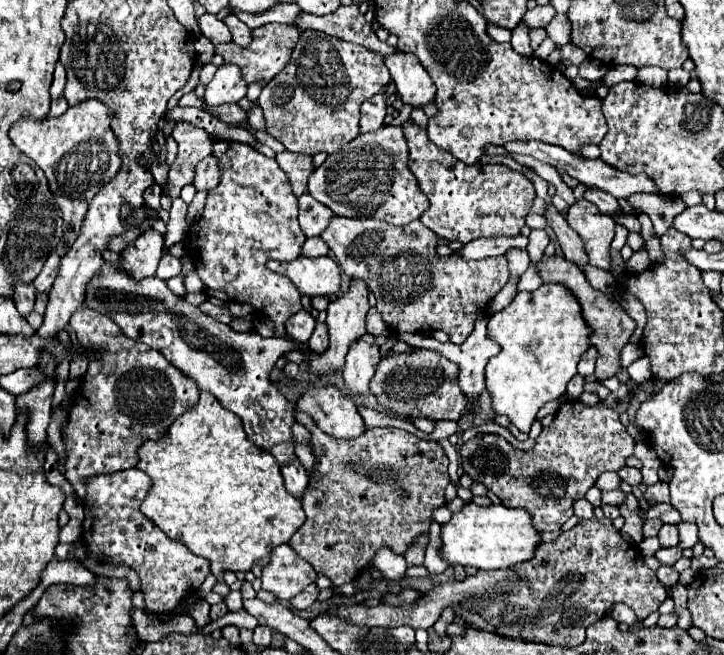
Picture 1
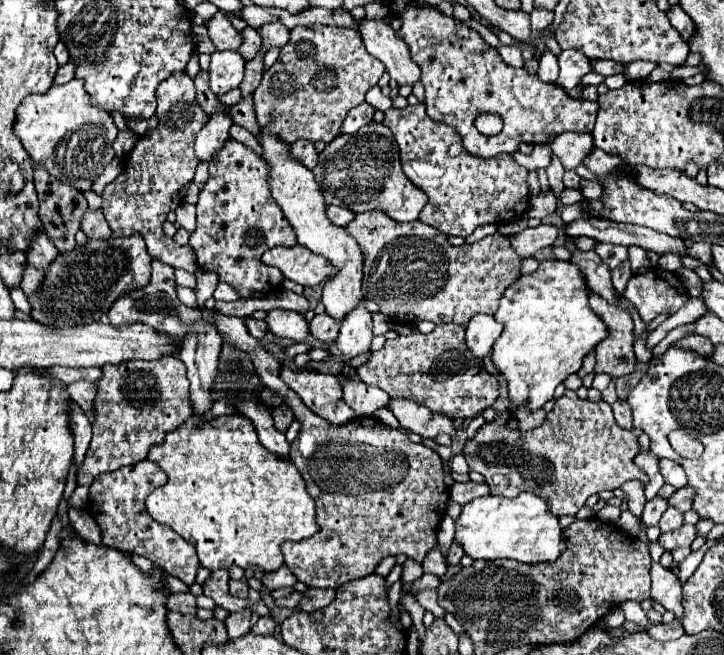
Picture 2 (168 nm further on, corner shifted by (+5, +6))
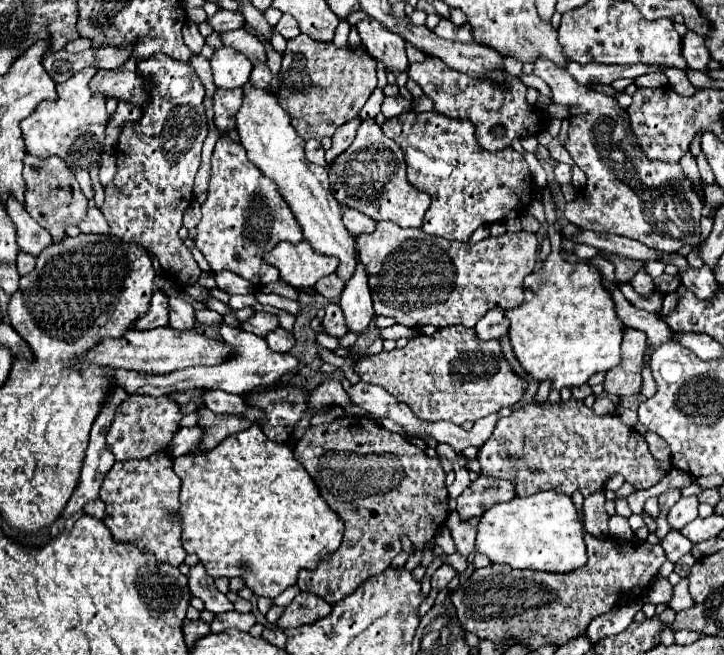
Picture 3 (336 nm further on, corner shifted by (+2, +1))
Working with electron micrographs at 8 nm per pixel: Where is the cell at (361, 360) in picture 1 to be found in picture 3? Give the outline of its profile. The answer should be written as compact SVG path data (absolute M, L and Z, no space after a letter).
M362 265L356 267L356 273L352 275L350 283L346 283L340 297L340 307L344 311L348 331L354 335L364 335L374 317L374 309L366 269Z

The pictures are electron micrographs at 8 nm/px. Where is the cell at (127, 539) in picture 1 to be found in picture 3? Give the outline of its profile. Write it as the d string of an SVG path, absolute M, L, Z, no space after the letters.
M168 451L154 453L140 461L114 463L100 489L100 499L106 503L102 521L112 531L114 541L134 543L138 549L152 553L160 563L180 567L186 551L180 543L180 523L170 519L170 513L180 505L178 495L180 479L172 469L172 455Z

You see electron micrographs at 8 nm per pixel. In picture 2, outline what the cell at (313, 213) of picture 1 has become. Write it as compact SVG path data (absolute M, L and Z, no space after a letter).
M329 206L327 212L329 212L333 224L341 224L341 226L347 226L355 218L355 212L351 212L351 210L343 208L343 206Z

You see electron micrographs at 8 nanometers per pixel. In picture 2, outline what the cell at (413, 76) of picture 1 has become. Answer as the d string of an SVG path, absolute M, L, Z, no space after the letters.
M363 18L359 22L359 34L363 36L367 52L381 60L391 80L395 80L399 86L415 84L419 80L421 70L411 62L407 44L385 20Z

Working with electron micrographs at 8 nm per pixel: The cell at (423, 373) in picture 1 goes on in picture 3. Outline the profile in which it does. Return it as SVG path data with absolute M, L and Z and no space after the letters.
M462 325L442 327L432 337L420 335L404 349L364 355L352 367L362 381L384 387L426 421L446 419L456 425L476 421L502 407L512 407L526 391L526 381L514 375L504 361L500 343L480 341L472 329Z

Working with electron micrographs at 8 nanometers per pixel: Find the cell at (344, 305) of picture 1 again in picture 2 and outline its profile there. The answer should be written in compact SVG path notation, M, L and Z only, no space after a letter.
M259 130L259 134L255 134L257 142L263 148L263 160L269 166L269 188L271 194L275 198L275 202L281 206L283 214L289 218L295 236L297 236L297 244L309 248L315 254L325 256L327 260L331 260L331 264L335 264L337 272L327 280L325 288L323 288L323 304L325 304L325 312L331 314L333 318L343 320L345 314L349 310L353 310L353 306L357 306L359 298L363 298L361 294L361 270L363 270L363 254L359 250L359 244L355 238L351 238L347 234L347 230L343 226L335 226L331 224L331 220L327 218L327 204L323 198L323 192L319 188L319 184L313 178L313 172L309 168L305 168L301 162L297 162L295 158L291 158L291 146L281 140L275 134L267 134L263 130Z

